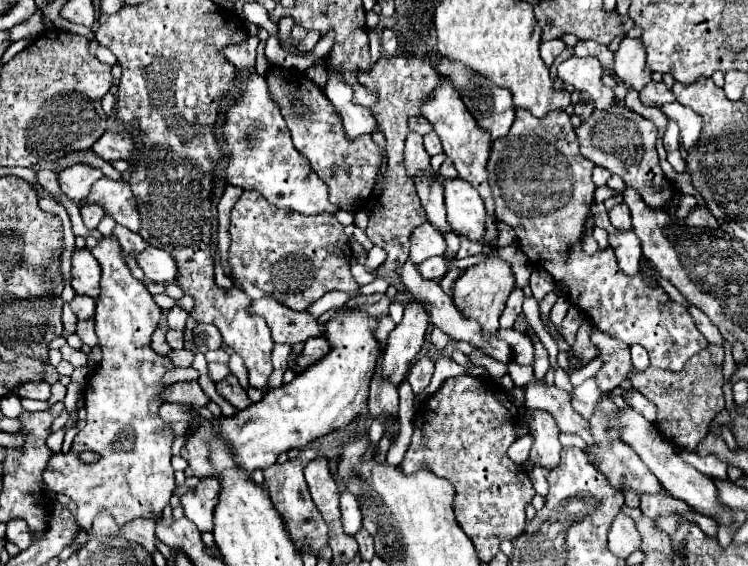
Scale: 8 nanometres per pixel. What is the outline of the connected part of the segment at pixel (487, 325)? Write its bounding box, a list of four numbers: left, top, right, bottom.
[454,258,514,334]

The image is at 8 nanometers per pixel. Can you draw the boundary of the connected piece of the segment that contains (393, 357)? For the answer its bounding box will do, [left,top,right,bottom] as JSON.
[382,300,430,386]

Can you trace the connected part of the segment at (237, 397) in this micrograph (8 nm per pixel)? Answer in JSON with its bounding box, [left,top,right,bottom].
[216,374,252,410]

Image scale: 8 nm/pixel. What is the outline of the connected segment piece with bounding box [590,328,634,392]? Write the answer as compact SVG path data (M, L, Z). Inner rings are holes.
M592 328L590 340L598 348L598 358L602 360L602 368L596 372L594 378L602 392L612 392L622 380L626 380L626 374L634 370L628 344L602 334L598 328Z

